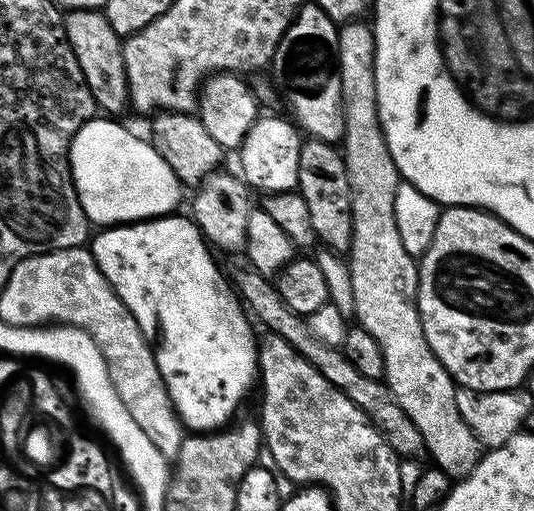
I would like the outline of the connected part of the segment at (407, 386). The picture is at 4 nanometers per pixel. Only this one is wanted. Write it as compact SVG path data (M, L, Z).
M352 20L342 23L339 26L339 35L337 36L337 56L339 57L339 75L341 76L341 100L343 101L343 119L345 120L345 132L341 143L341 153L343 155L343 163L347 169L347 179L349 180L349 192L351 193L351 215L353 216L353 232L351 233L351 248L349 251L349 265L351 267L351 279L353 280L353 304L355 305L355 318L358 325L365 328L365 332L369 332L369 336L373 336L373 340L377 340L377 344L381 344L381 356L385 356L385 372L383 378L385 384L391 390L391 395L397 400L397 404L401 404L401 408L405 408L405 416L409 416L409 420L413 420L413 424L417 424L417 432L421 432L421 440L425 440L425 448L427 449L426 457L430 459L434 465L439 467L441 472L445 472L452 480L466 478L467 475L474 472L477 468L480 458L483 457L485 450L480 446L477 436L469 428L469 424L465 424L465 420L461 416L461 412L457 412L457 400L455 399L455 391L457 384L452 380L451 373L443 367L441 360L437 360L437 356L433 352L433 348L429 348L429 344L425 340L425 332L421 324L421 316L419 315L419 268L416 259L409 256L409 252L405 252L405 244L401 244L401 235L397 232L397 216L393 216L393 200L397 200L397 188L401 181L401 175L397 164L393 160L393 156L389 152L389 144L385 140L385 132L383 125L379 119L379 109L377 108L377 80L375 79L375 32L370 25L367 26L363 20Z

